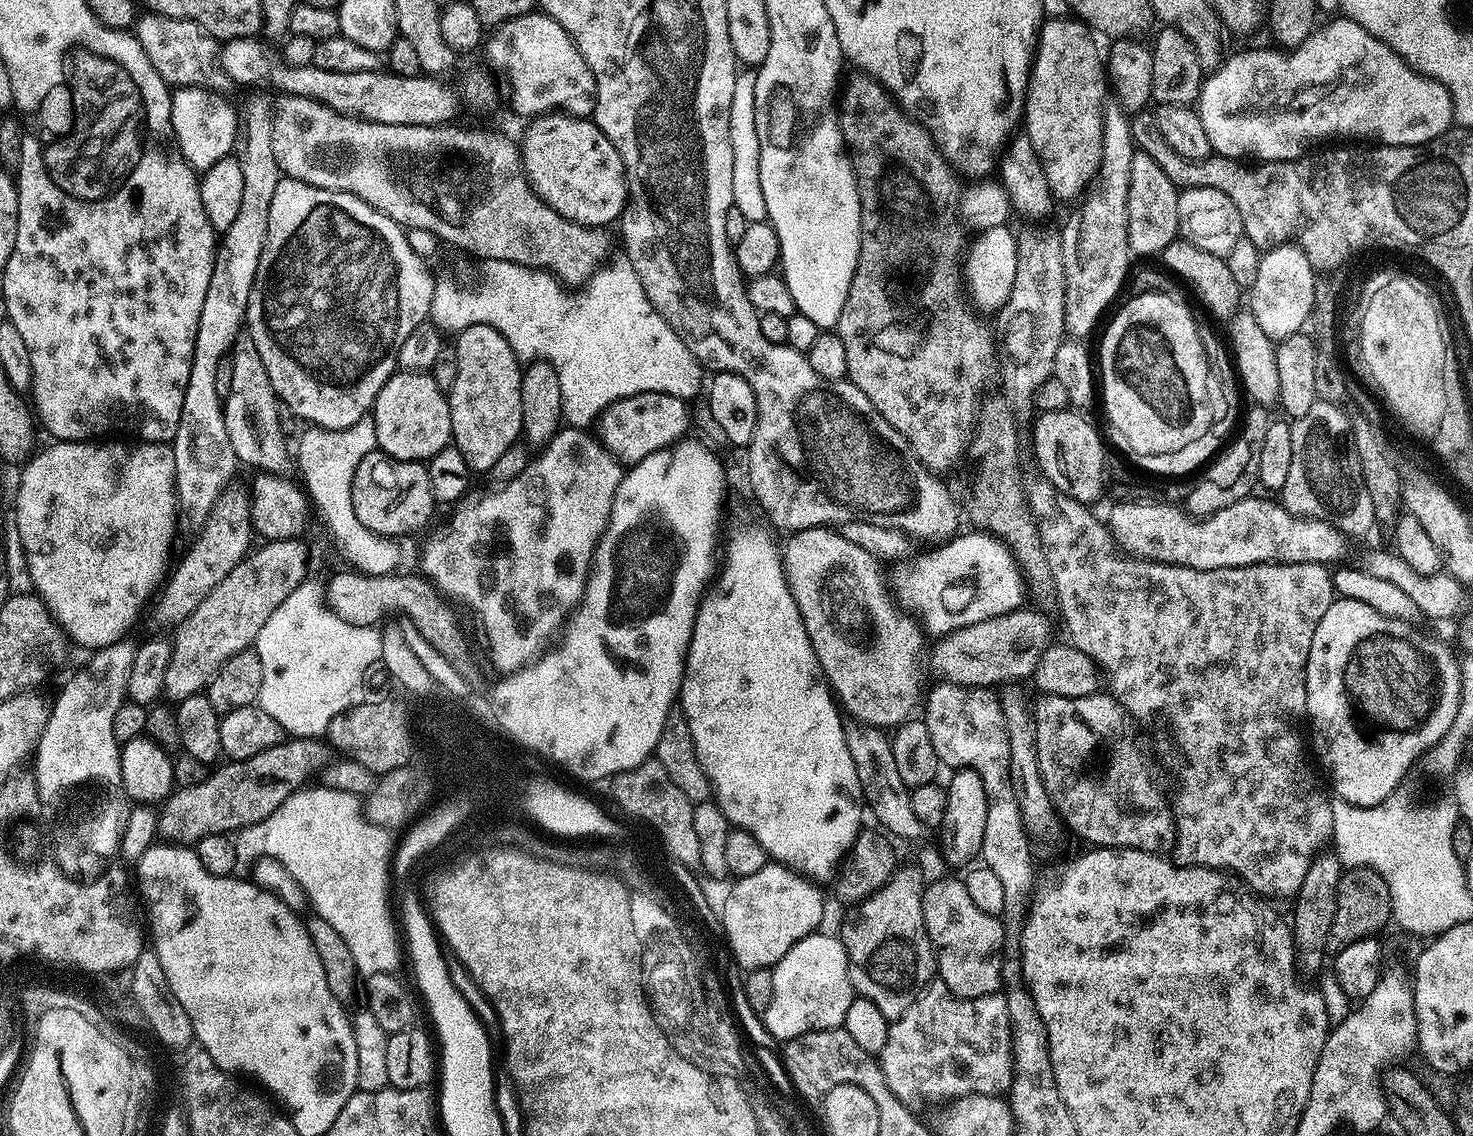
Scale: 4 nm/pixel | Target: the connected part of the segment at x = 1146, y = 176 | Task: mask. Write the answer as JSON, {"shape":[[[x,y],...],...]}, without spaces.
{"shape":[[[1137,150],[1134,154],[1134,162],[1130,162],[1130,194],[1128,195],[1128,246],[1133,253],[1140,256],[1159,257],[1170,246],[1172,241],[1177,239],[1180,231],[1180,219],[1178,218],[1178,198],[1180,192],[1166,178],[1162,166],[1150,158],[1150,154]]]}

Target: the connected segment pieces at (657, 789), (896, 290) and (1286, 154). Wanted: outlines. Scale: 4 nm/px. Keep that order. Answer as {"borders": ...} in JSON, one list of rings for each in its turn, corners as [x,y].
{"borders":[[[[655,758],[646,762],[645,768],[637,769],[634,773],[627,776],[621,776],[616,781],[617,799],[615,803],[625,808],[632,816],[637,816],[640,820],[645,820],[650,827],[656,828],[656,832],[660,835],[660,840],[664,843],[664,848],[677,860],[676,864],[680,866],[696,866],[700,862],[700,851],[698,850],[698,834],[694,831],[692,825],[693,801],[686,798],[686,794],[682,794],[682,790],[678,790],[678,786],[674,786],[674,782],[670,782],[670,774],[666,774],[666,770],[662,770],[660,763]]],[[[859,70],[851,73],[853,76],[843,81],[842,91],[838,96],[838,111],[840,113],[840,129],[844,135],[844,147],[847,148],[849,156],[852,157],[852,168],[856,171],[856,185],[858,186],[858,194],[860,195],[860,253],[858,254],[858,266],[856,267],[856,273],[854,274],[854,282],[850,282],[850,294],[846,298],[846,306],[842,306],[842,314],[838,318],[838,322],[835,326],[835,333],[842,338],[842,346],[846,346],[846,366],[848,367],[848,376],[850,377],[852,384],[858,386],[858,390],[862,390],[862,394],[866,394],[866,398],[870,398],[870,402],[874,406],[874,410],[878,410],[878,414],[882,414],[882,418],[886,418],[886,422],[890,422],[890,426],[894,426],[894,430],[898,430],[898,434],[902,434],[902,438],[908,443],[908,447],[912,453],[919,458],[920,463],[933,474],[943,474],[942,472],[948,472],[960,459],[963,458],[964,452],[969,451],[972,443],[972,437],[978,427],[978,415],[976,416],[976,410],[978,408],[978,400],[976,398],[975,386],[966,378],[992,378],[994,376],[999,377],[1002,372],[1002,356],[998,351],[998,340],[992,337],[992,332],[983,324],[982,321],[976,317],[974,309],[968,305],[968,298],[970,300],[969,293],[966,291],[966,276],[962,271],[962,264],[956,261],[955,252],[960,248],[960,224],[962,226],[962,184],[960,186],[961,177],[958,175],[957,169],[949,163],[944,153],[940,151],[939,145],[936,144],[936,140],[928,129],[916,119],[915,116],[904,111],[903,108],[897,104],[896,99],[893,98],[892,93],[866,72]]],[[[1347,18],[1332,21],[1326,28],[1317,27],[1306,38],[1306,42],[1292,50],[1289,54],[1283,54],[1275,47],[1252,48],[1249,52],[1236,52],[1227,57],[1224,63],[1214,72],[1207,73],[1206,79],[1201,83],[1198,97],[1198,111],[1202,118],[1202,127],[1206,129],[1206,138],[1210,138],[1210,146],[1217,156],[1229,156],[1232,160],[1244,160],[1253,156],[1253,161],[1267,162],[1270,160],[1296,160],[1305,155],[1309,150],[1332,142],[1335,136],[1349,136],[1352,142],[1375,142],[1376,144],[1425,144],[1434,138],[1438,138],[1449,128],[1453,127],[1456,119],[1456,107],[1452,104],[1452,95],[1437,80],[1431,80],[1416,72],[1407,62],[1397,54],[1386,42],[1374,38],[1358,22]]]]}

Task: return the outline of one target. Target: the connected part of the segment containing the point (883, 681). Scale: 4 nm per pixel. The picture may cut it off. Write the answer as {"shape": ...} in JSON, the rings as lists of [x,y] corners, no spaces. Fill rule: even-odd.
{"shape":[[[828,526],[804,528],[787,538],[789,540],[782,544],[786,582],[790,586],[790,594],[794,594],[794,602],[798,602],[806,634],[839,707],[847,715],[849,712],[854,719],[861,720],[860,724],[869,729],[895,729],[915,713],[912,712],[915,708],[917,711],[921,707],[926,696],[926,632],[921,621],[916,616],[907,616],[892,601],[892,592],[880,569],[883,568],[881,561],[862,550],[862,546],[854,546],[854,542],[841,536],[839,531]]]}

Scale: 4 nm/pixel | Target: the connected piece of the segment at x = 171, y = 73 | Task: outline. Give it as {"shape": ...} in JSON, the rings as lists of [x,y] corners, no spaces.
{"shape":[[[144,14],[134,25],[136,41],[146,50],[146,58],[158,70],[158,74],[169,86],[181,88],[207,88],[224,90],[230,84],[227,73],[221,67],[221,41],[215,40],[194,22],[171,20],[165,16]]]}

